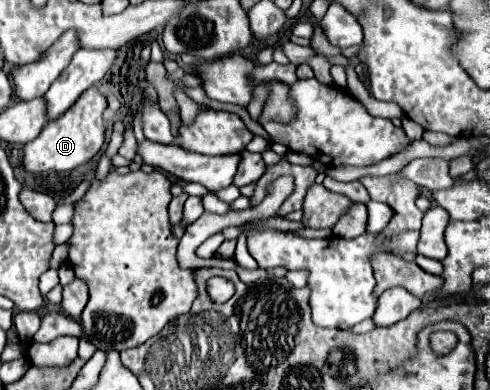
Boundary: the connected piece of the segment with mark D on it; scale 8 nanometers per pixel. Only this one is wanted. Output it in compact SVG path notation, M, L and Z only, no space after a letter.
M90 87L84 95L70 107L56 123L48 123L42 133L24 145L22 167L26 173L48 173L48 171L72 171L78 165L88 163L104 143L104 119L102 113L106 109L106 97L96 89Z

